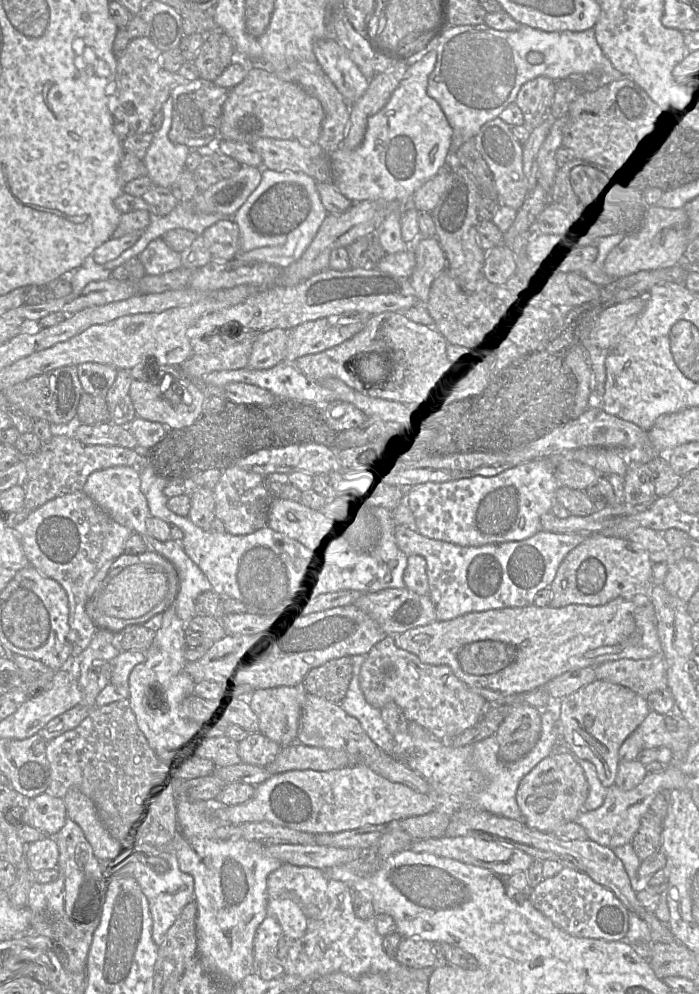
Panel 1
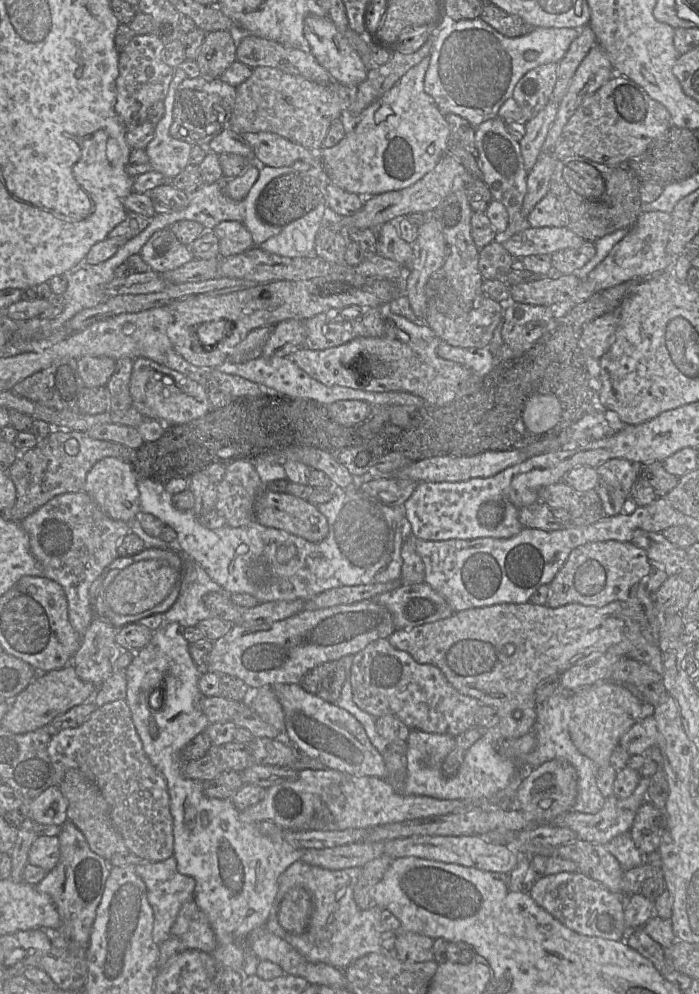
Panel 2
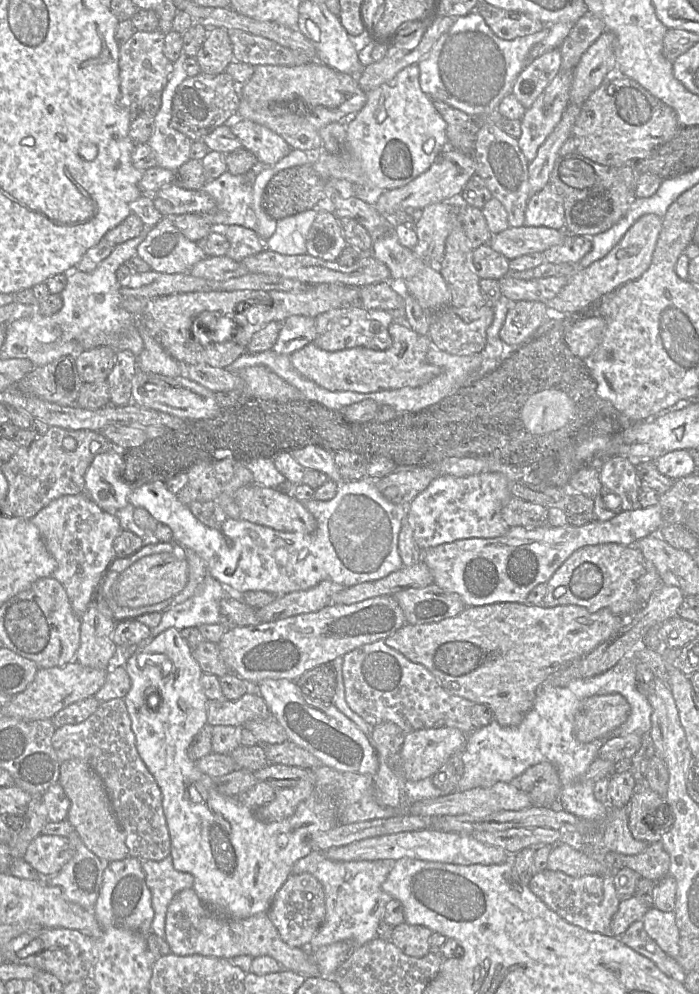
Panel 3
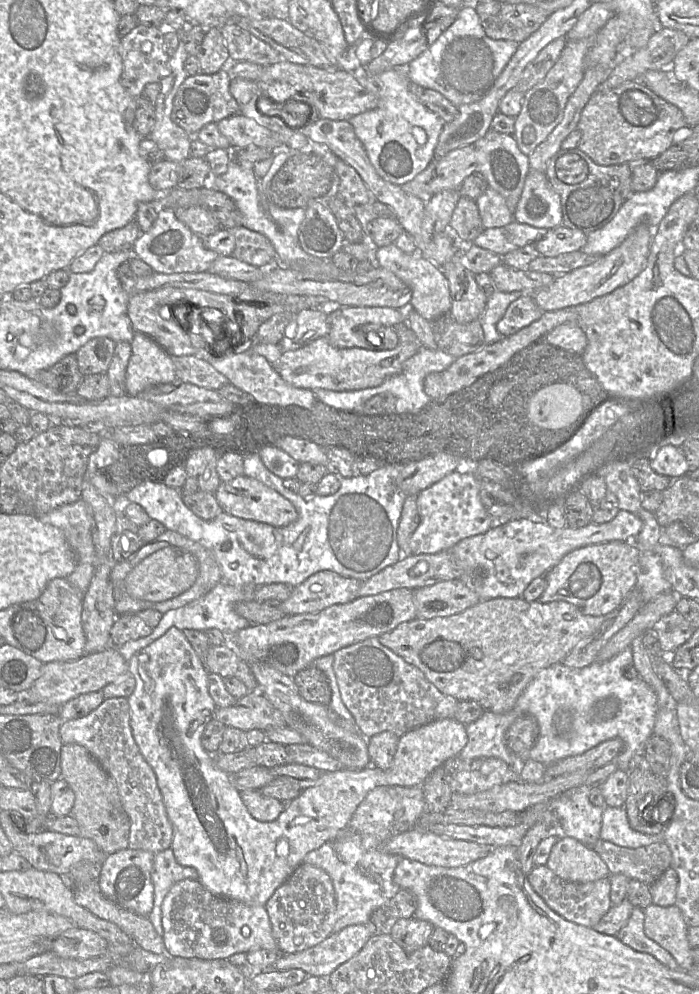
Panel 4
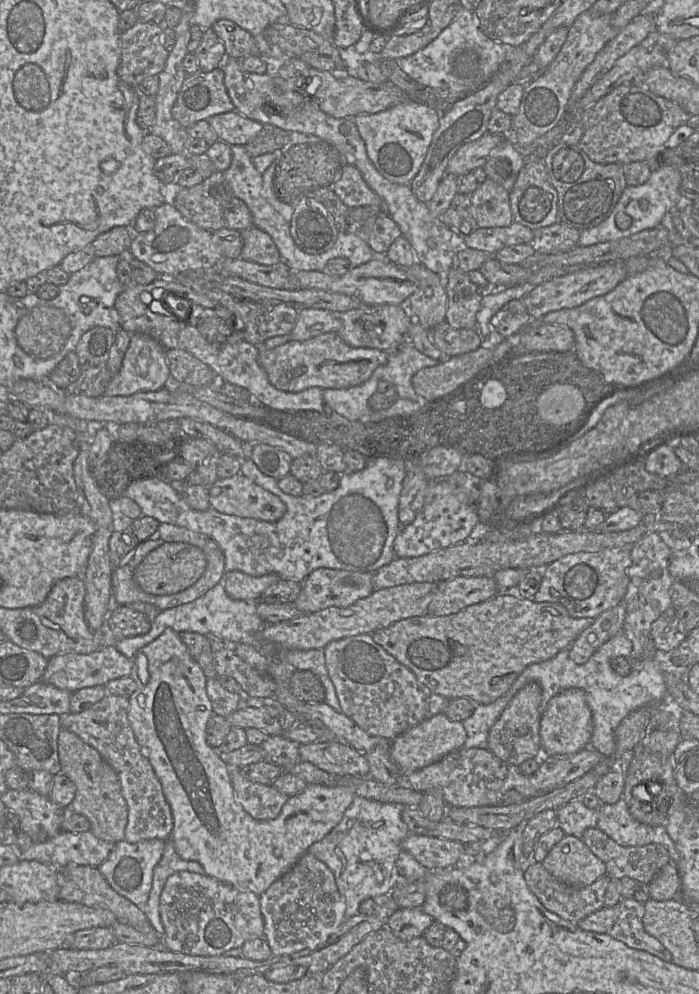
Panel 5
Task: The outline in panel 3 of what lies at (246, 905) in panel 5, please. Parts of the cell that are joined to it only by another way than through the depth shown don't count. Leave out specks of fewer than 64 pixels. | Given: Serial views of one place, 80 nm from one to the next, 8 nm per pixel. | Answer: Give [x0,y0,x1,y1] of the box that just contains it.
[165,888,319,978]

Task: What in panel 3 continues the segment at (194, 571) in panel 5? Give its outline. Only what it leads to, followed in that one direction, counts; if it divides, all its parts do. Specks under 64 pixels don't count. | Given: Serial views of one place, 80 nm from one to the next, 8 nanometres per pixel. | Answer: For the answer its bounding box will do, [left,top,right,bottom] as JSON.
[113,544,188,608]

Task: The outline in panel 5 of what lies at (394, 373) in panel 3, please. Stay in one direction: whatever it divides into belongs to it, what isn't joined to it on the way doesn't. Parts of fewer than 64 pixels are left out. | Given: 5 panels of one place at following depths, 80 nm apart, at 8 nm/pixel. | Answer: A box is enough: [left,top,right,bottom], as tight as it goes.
[259,332,390,392]

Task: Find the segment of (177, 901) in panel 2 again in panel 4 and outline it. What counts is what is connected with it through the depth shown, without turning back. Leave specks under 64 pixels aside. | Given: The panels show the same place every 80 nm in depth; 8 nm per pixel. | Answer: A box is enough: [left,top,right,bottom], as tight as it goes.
[148,847,198,938]

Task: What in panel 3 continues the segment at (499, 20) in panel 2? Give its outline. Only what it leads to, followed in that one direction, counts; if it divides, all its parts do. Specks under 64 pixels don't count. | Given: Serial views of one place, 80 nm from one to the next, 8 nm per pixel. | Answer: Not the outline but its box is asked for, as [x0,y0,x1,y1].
[477,1,545,40]

